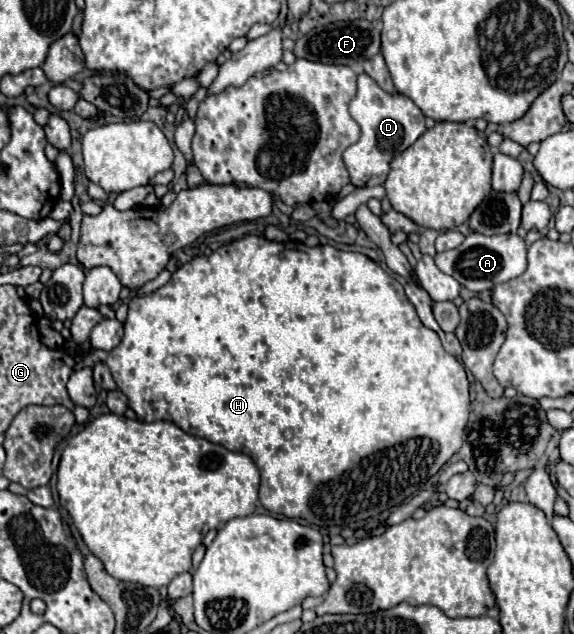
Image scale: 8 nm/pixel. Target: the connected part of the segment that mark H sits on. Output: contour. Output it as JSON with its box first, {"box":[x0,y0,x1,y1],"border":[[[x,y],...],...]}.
{"box":[106,235,470,527],"border":[[[248,235],[222,245],[208,257],[200,255],[184,263],[176,273],[172,273],[164,287],[150,295],[134,295],[128,307],[124,337],[106,359],[118,389],[128,397],[128,407],[144,423],[170,421],[188,435],[208,439],[230,451],[252,457],[262,477],[260,503],[270,513],[290,519],[306,519],[318,527],[360,525],[414,495],[462,447],[464,427],[470,415],[468,379],[462,363],[444,351],[440,337],[432,329],[420,323],[414,307],[404,295],[404,287],[362,253],[342,251],[332,245],[306,247],[298,241],[274,243],[264,237]]]}

